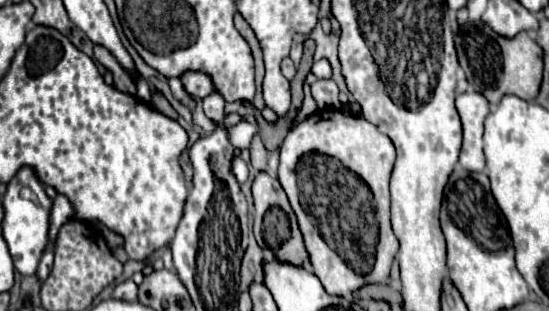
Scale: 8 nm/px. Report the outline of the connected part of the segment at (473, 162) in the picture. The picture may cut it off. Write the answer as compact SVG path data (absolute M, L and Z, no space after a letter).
M471 90L457 96L455 108L463 124L463 146L459 154L459 164L469 172L483 172L483 122L489 114L489 102L479 92Z

